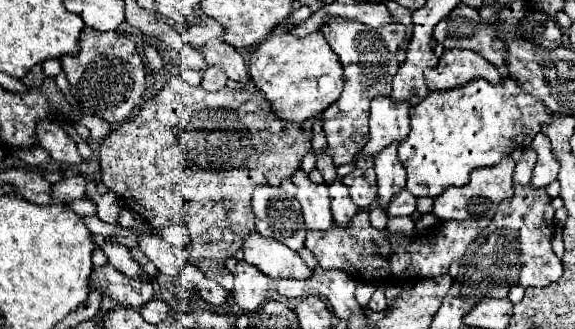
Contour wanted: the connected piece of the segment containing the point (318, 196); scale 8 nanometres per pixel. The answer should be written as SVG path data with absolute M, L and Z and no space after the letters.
M301 168L295 170L295 174L291 176L291 182L297 186L297 200L301 204L307 228L327 230L333 224L327 186L311 182Z

